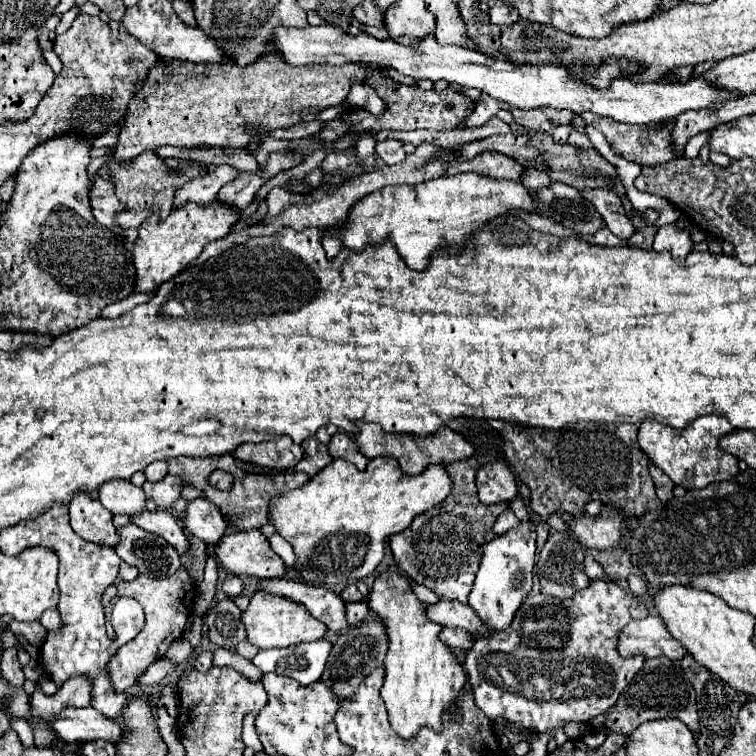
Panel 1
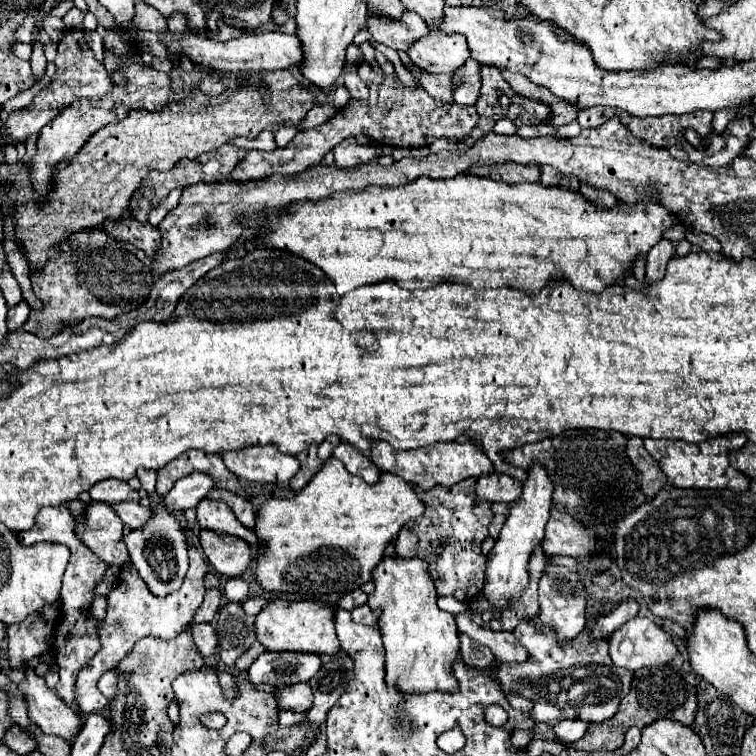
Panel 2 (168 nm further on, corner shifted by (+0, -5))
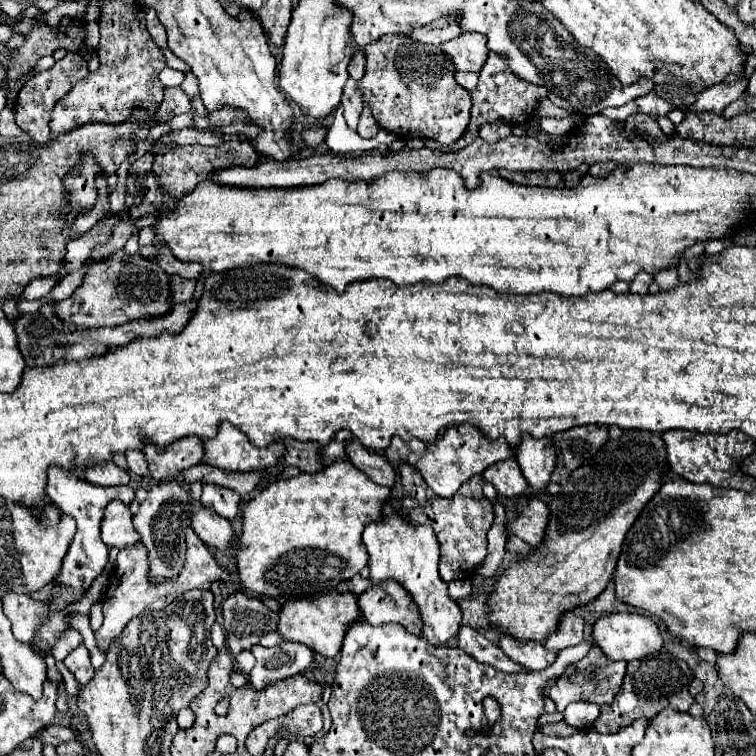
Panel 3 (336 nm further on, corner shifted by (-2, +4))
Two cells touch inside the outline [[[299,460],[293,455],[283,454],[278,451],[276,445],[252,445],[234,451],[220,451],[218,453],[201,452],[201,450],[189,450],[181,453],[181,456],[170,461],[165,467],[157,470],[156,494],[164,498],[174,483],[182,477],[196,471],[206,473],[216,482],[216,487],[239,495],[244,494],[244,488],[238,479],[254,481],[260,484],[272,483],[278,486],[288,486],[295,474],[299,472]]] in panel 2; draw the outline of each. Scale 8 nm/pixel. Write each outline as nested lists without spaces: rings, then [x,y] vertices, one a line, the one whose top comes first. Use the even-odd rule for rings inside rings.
[[[271,444],[252,445],[234,451],[220,451],[218,455],[221,455],[226,469],[234,473],[238,479],[246,479],[247,481],[254,481],[258,484],[272,483],[276,487],[287,487],[289,480],[299,472],[300,468],[299,460],[296,457],[279,452],[277,446]]]
[[[189,450],[170,461],[165,467],[157,470],[156,494],[164,498],[174,483],[182,477],[196,471],[206,473],[216,482],[216,487],[239,495],[244,494],[244,488],[239,484],[238,477],[226,469],[221,455],[218,453]]]

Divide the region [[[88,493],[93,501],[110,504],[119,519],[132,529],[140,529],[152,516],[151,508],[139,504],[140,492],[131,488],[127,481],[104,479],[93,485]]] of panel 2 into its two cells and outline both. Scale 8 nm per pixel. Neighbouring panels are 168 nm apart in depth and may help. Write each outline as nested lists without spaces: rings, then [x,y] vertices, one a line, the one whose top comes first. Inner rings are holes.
[[[115,478],[104,479],[97,482],[88,491],[93,501],[100,501],[107,504],[115,504],[120,501],[139,502],[141,494],[131,488],[127,481],[120,481]]]
[[[120,501],[110,504],[110,506],[113,508],[113,512],[119,516],[119,519],[132,529],[140,529],[149,522],[152,516],[152,509],[142,507],[139,502]]]

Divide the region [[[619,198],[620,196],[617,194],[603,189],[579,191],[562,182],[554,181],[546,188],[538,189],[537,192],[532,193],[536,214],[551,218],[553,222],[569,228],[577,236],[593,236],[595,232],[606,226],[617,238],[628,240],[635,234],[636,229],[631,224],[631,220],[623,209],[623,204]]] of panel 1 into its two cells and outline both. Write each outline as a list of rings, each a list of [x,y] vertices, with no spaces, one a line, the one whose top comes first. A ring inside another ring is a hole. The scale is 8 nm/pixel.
[[[554,182],[532,193],[536,214],[551,218],[573,231],[577,236],[593,236],[605,225],[601,213],[590,200],[583,198],[581,191],[562,182]]]
[[[585,189],[581,194],[585,200],[590,200],[595,205],[597,212],[603,216],[606,227],[617,238],[628,240],[635,234],[636,229],[623,209],[620,196],[603,189]]]

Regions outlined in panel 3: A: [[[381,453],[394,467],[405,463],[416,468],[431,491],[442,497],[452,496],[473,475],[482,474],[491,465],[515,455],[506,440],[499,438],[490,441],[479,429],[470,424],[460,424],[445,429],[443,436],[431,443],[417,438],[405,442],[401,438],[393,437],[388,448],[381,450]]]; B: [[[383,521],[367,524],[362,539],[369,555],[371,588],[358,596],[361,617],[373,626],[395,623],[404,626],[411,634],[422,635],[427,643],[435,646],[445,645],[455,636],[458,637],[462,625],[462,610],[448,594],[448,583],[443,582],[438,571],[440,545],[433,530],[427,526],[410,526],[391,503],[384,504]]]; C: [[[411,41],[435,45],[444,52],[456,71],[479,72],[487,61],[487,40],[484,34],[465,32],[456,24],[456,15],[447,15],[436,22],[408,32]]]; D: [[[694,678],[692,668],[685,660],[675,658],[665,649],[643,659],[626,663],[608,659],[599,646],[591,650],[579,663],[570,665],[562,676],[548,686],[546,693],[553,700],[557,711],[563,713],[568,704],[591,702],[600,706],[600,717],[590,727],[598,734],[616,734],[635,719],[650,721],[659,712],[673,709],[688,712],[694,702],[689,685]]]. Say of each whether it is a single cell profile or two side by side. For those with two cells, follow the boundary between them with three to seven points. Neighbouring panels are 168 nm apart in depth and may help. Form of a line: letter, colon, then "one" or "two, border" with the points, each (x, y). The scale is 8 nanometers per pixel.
A: one
B: two, border (372, 585), (385, 579), (394, 579), (409, 594), (415, 605), (422, 634)
C: two, border (462, 33), (454, 38), (447, 39), (437, 46)
D: two, border (628, 663), (620, 688), (614, 695), (611, 703), (603, 704), (600, 707)

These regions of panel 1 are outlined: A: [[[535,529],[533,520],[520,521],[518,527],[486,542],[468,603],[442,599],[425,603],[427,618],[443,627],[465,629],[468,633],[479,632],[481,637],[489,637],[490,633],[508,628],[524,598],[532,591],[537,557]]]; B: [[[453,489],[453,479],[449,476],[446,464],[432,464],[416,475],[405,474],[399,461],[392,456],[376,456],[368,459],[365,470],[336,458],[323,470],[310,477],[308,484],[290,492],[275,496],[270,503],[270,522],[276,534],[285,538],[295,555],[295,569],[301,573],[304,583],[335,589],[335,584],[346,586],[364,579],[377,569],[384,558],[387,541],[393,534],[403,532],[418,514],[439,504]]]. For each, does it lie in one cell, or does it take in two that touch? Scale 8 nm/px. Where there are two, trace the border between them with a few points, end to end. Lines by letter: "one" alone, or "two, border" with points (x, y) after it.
A: two, border (468, 602), (468, 605), (490, 632)
B: one

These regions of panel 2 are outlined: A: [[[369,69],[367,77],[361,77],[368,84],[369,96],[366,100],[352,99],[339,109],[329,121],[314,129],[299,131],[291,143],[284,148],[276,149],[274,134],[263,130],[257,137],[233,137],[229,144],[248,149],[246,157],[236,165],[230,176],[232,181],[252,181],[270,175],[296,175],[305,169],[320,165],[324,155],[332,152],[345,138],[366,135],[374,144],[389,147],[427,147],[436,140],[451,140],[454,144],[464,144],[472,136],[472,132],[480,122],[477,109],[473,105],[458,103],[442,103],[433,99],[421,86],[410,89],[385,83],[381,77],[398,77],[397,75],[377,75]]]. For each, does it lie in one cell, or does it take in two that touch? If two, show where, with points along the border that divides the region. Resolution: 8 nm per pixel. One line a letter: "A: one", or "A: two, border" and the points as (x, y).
A: two, border (276, 149), (267, 151), (259, 149), (248, 150)

